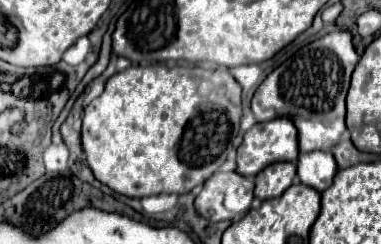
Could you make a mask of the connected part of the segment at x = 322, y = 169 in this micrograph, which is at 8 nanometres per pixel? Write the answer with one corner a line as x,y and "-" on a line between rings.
331,152
299,154
297,176
305,186
323,192
327,186
331,186
335,172
337,172
337,164

